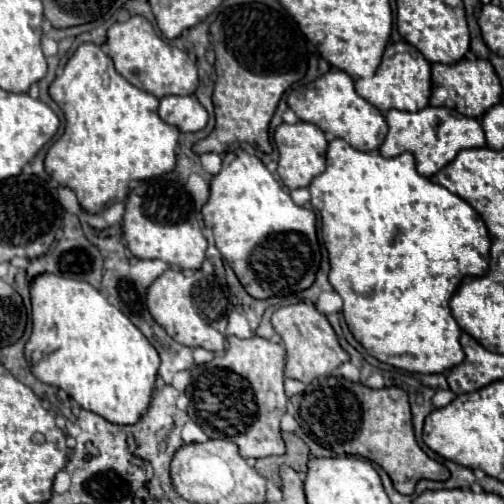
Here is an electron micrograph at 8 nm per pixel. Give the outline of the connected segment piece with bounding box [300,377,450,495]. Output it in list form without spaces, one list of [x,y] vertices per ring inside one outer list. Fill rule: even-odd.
[[[320,377],[304,393],[300,417],[322,447],[336,455],[360,455],[378,463],[390,475],[398,493],[410,495],[420,479],[446,481],[450,477],[450,471],[430,459],[416,443],[408,395],[400,387],[370,389],[344,377]]]

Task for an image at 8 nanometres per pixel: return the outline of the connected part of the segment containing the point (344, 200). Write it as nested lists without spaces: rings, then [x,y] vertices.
[[[332,139],[328,143],[328,151],[326,151],[326,171],[318,177],[312,179],[312,183],[308,185],[310,193],[312,193],[312,205],[320,211],[322,215],[322,241],[328,249],[328,259],[330,259],[330,285],[334,287],[334,291],[342,297],[344,307],[344,319],[348,323],[348,329],[352,331],[354,339],[358,343],[362,343],[362,347],[376,357],[378,361],[384,361],[392,367],[404,369],[404,371],[414,371],[414,373],[444,373],[450,367],[454,367],[456,363],[464,361],[464,353],[460,347],[460,327],[458,323],[452,319],[450,315],[450,307],[448,301],[454,295],[458,283],[464,279],[464,275],[484,275],[488,271],[488,251],[490,251],[490,237],[488,237],[488,229],[484,227],[480,215],[476,215],[476,211],[464,203],[464,199],[460,199],[458,195],[452,195],[448,189],[432,183],[428,177],[418,175],[416,165],[414,165],[414,157],[410,153],[402,153],[398,157],[386,159],[380,153],[362,153],[358,149],[354,149],[352,145],[348,145],[344,139]]]

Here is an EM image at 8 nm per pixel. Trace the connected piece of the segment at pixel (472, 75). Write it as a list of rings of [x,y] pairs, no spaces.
[[[462,59],[452,65],[444,65],[444,63],[432,65],[430,105],[434,105],[434,107],[450,107],[450,109],[460,111],[462,115],[480,119],[484,115],[484,111],[488,111],[488,107],[494,107],[496,103],[500,103],[500,95],[502,95],[502,87],[500,87],[500,81],[498,81],[496,71],[492,69],[490,61]]]

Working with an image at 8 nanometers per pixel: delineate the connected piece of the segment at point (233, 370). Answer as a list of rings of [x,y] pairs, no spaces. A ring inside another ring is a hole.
[[[258,333],[250,339],[228,337],[226,341],[222,353],[216,353],[212,361],[196,365],[190,371],[188,417],[200,425],[208,437],[216,433],[220,439],[236,443],[244,459],[284,455],[284,441],[280,437],[280,417],[286,413],[288,403],[282,387],[284,347],[262,339]]]

